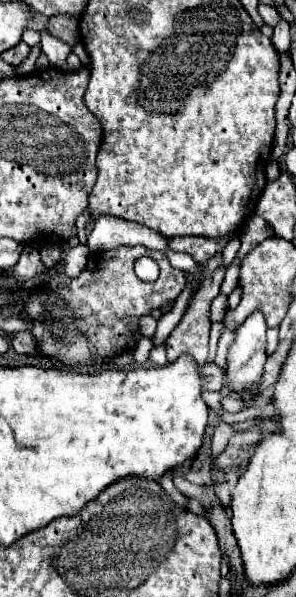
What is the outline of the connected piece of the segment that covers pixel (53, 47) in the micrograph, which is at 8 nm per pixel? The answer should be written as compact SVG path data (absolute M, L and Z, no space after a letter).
M42 32L42 42L40 42L40 46L42 46L42 52L44 52L44 54L48 56L48 60L50 60L50 66L54 66L54 68L58 68L58 70L64 70L64 72L72 70L72 68L68 66L68 62L66 62L66 56L68 56L70 50L72 50L68 44L64 44L62 40L58 40L58 38Z

